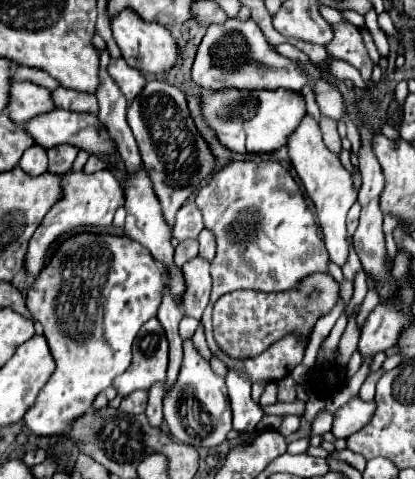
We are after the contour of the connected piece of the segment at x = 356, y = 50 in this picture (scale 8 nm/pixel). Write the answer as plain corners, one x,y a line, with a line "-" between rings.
351,22
331,24
331,28
333,28
333,40
325,46
329,56
353,64
361,72
363,80
369,80
373,62
371,62
367,48
363,44
361,30
357,26
353,26

